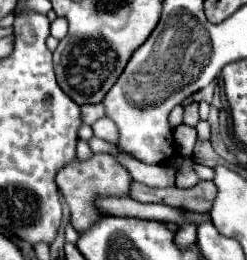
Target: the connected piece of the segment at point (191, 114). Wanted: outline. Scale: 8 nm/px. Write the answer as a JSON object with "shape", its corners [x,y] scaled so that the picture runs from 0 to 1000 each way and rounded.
{"shape":[[[773,392],[749,408],[749,431],[741,431],[741,477],[757,485],[789,485],[806,469],[806,400],[798,392]]]}

